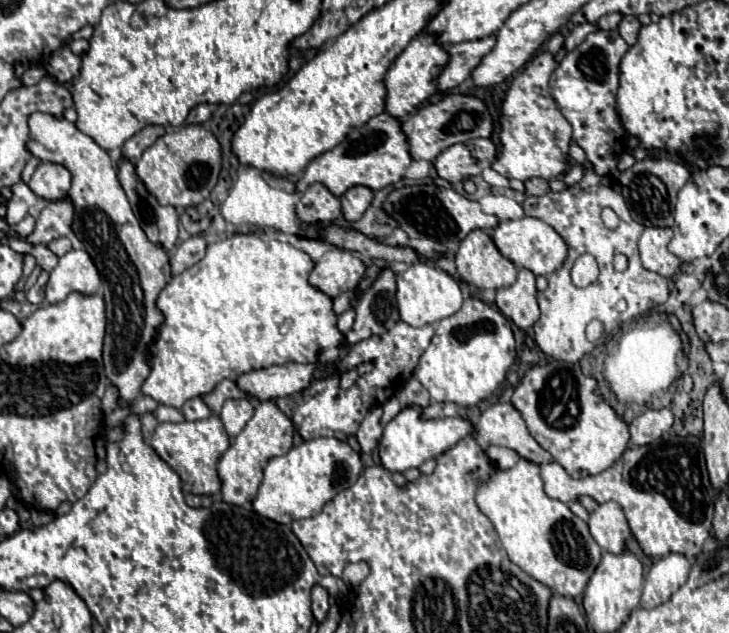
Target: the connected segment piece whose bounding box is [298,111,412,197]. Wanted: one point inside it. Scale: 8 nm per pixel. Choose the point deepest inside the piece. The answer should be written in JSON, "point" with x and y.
{"point":[378,155]}

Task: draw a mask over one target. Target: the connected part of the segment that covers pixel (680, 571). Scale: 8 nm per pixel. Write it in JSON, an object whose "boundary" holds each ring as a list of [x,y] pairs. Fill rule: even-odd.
{"boundary":[[[670,553],[656,561],[646,575],[640,607],[654,609],[660,603],[666,603],[670,595],[686,583],[686,577],[690,573],[690,561],[684,555]]]}

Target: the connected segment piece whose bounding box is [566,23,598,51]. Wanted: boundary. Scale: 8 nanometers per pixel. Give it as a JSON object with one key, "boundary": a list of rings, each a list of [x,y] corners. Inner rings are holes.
{"boundary":[[[582,23],[582,25],[576,25],[576,29],[572,29],[572,31],[570,31],[570,35],[566,37],[566,49],[570,51],[570,49],[578,47],[578,45],[584,41],[584,37],[586,37],[588,33],[596,31],[596,29],[598,29],[598,25],[592,25],[592,23]]]}

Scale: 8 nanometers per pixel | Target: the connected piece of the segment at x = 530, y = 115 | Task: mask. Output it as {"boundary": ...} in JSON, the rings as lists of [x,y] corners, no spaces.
{"boundary":[[[540,51],[514,77],[506,93],[506,99],[502,103],[502,117],[500,117],[502,151],[494,161],[492,169],[496,169],[500,175],[508,179],[520,179],[520,181],[532,177],[552,179],[566,173],[568,169],[570,163],[568,143],[572,137],[572,127],[564,119],[564,115],[560,113],[556,101],[548,91],[548,79],[554,69],[556,69],[556,61],[552,53]]]}

